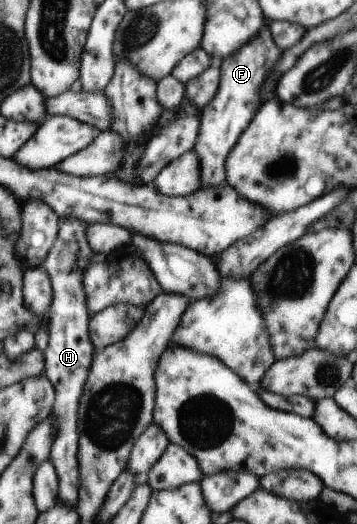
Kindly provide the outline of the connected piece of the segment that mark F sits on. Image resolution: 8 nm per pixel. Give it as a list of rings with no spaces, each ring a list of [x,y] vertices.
[[[268,22],[263,23],[263,31],[259,31],[259,35],[255,34],[255,39],[251,38],[251,43],[245,42],[242,46],[239,46],[238,49],[233,52],[229,53],[226,57],[219,58],[218,61],[216,62],[217,66],[219,69],[221,69],[221,82],[218,86],[218,91],[214,95],[214,99],[209,103],[209,105],[203,107],[200,115],[200,122],[199,122],[199,127],[198,127],[198,137],[197,141],[194,143],[194,146],[192,149],[196,153],[196,156],[200,159],[200,189],[203,188],[208,188],[209,186],[218,186],[219,184],[222,184],[225,182],[226,176],[225,176],[225,161],[226,157],[229,155],[231,149],[233,149],[235,143],[238,141],[239,134],[242,133],[243,130],[246,129],[248,126],[247,123],[251,121],[251,117],[253,117],[253,113],[257,111],[257,105],[259,103],[263,103],[261,101],[257,101],[257,95],[259,95],[260,99],[260,94],[257,93],[257,89],[260,90],[260,87],[262,86],[262,83],[264,82],[264,79],[266,78],[266,73],[268,70],[270,70],[270,67],[278,60],[278,57],[280,56],[280,53],[282,52],[275,44],[272,35],[270,34],[270,28],[267,26]]]

